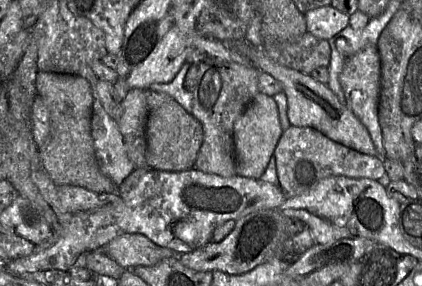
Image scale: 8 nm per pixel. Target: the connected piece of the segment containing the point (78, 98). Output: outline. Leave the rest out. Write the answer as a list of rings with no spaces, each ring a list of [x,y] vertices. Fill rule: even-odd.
[[[38,72],[35,80],[37,97],[40,97],[49,112],[50,132],[47,142],[39,149],[41,164],[56,186],[74,185],[96,193],[116,192],[118,187],[110,178],[102,174],[95,155],[91,136],[91,114],[93,106],[93,89],[90,82],[75,74]]]

